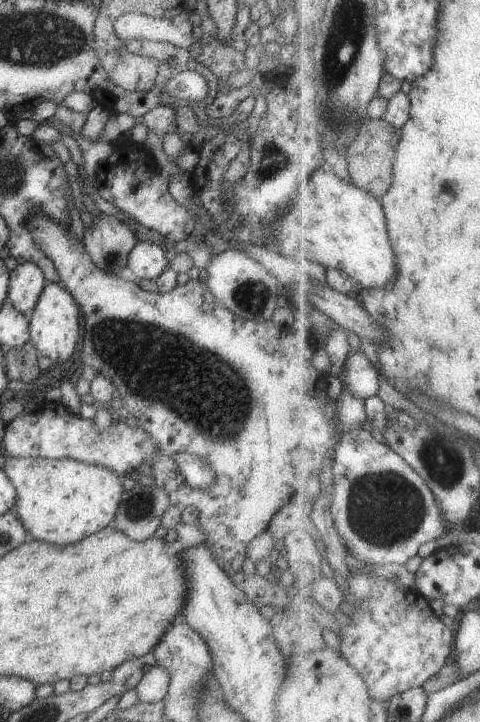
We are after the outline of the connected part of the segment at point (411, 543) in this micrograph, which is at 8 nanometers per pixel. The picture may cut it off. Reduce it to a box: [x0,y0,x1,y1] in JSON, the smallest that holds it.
[332,429,449,564]

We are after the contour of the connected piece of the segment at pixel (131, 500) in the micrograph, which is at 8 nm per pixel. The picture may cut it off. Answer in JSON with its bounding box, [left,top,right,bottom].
[111,483,170,541]

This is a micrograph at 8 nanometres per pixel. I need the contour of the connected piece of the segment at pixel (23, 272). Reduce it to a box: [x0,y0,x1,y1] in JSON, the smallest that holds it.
[8,262,46,316]

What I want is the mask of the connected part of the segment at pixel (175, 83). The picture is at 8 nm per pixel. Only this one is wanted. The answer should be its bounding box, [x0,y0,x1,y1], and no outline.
[161,71,208,103]

